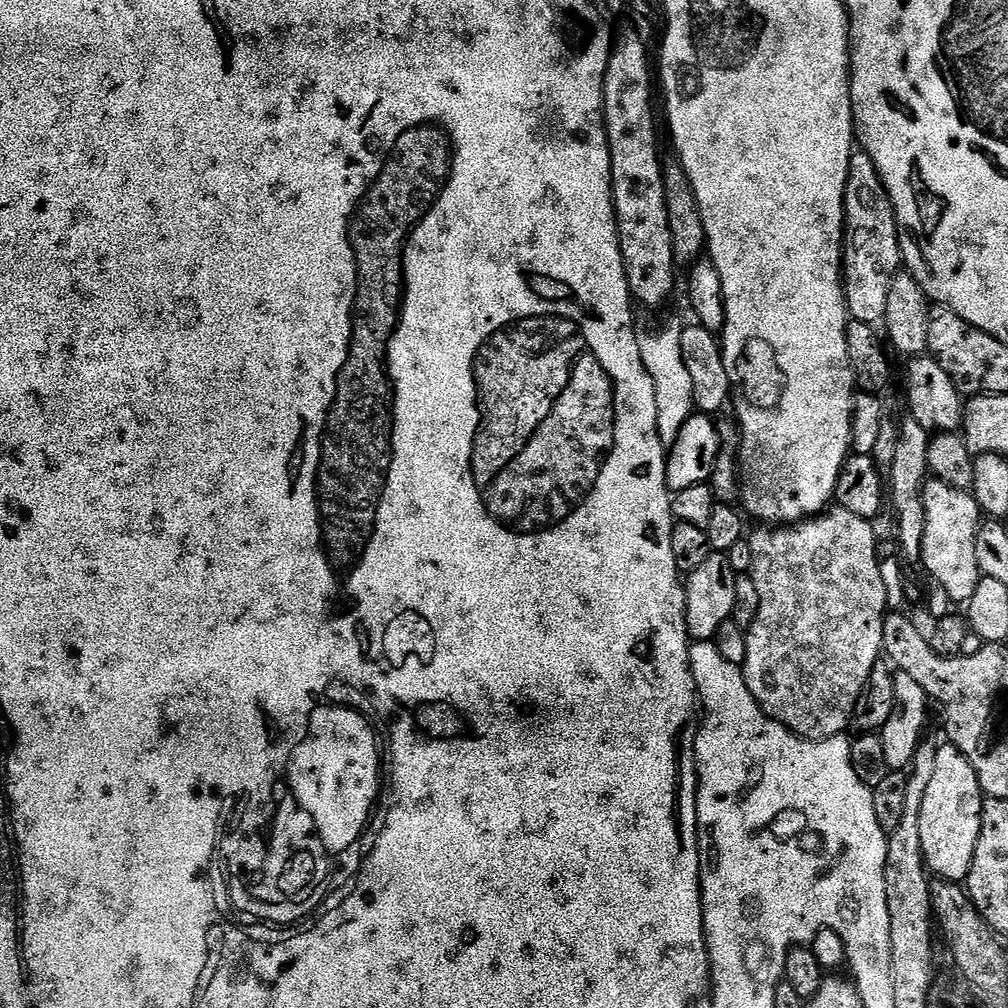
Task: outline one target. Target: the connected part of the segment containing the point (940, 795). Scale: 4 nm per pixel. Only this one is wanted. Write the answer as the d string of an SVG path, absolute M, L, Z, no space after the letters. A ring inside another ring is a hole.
M951 742L941 743L937 750L930 786L927 787L925 797L922 799L922 822L920 823L922 826L922 854L925 865L933 877L944 881L967 881L968 871L974 858L974 846L978 846L980 819L984 813L985 799L974 766L970 766L967 758Z

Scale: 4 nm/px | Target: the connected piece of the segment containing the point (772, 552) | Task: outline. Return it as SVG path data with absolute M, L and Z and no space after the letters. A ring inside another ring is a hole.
M839 506L829 507L807 520L791 526L760 526L757 532L747 537L750 554L754 554L750 573L754 586L758 588L758 618L746 630L746 658L742 665L742 682L750 690L750 694L760 704L760 709L779 724L784 724L796 736L804 740L829 740L835 736L845 735L849 731L854 714L854 706L864 693L870 674L875 670L882 656L882 622L890 605L886 586L882 582L880 562L881 553L876 553L876 532L873 521L858 518L858 514L850 514L850 510Z

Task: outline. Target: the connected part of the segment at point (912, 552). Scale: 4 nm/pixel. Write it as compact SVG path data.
M908 414L899 421L898 450L895 451L894 466L886 479L886 500L892 504L896 515L896 540L900 543L899 555L905 561L919 561L922 538L926 534L926 510L924 509L924 481L929 479L928 441L930 434L912 415Z

